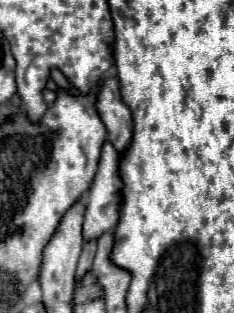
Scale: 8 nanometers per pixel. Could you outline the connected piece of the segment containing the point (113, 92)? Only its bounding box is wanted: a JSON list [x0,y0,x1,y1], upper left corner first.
[96,77,132,157]

